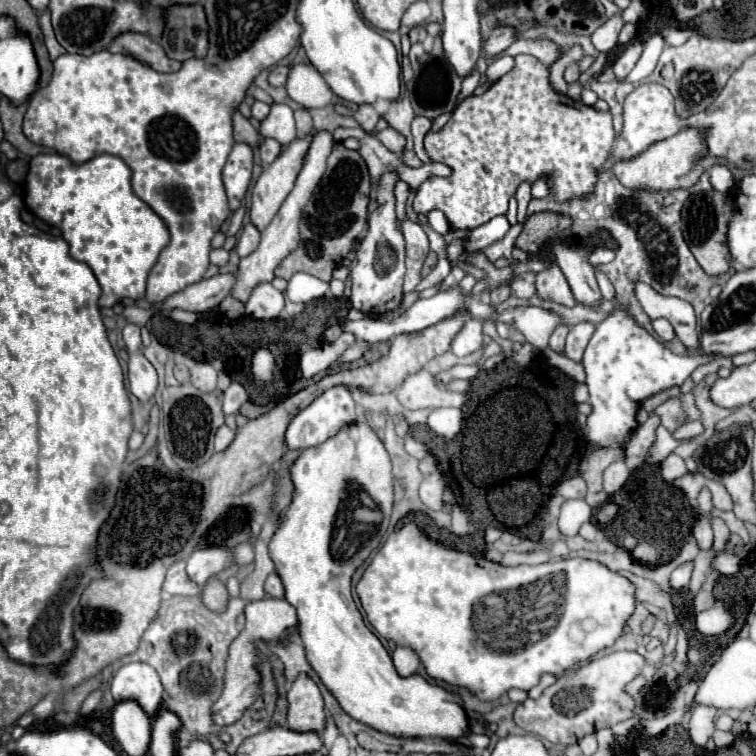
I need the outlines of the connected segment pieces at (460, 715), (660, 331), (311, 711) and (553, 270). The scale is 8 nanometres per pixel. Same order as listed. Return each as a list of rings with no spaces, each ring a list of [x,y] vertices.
[[[362,421],[362,423],[354,423],[354,425],[348,425],[344,427],[336,437],[316,445],[316,447],[310,447],[310,449],[304,449],[300,453],[300,457],[296,459],[296,463],[292,465],[290,469],[292,473],[292,481],[294,481],[294,487],[296,487],[296,493],[294,493],[294,499],[288,507],[288,511],[284,513],[282,517],[282,523],[278,527],[278,531],[274,533],[272,541],[270,541],[270,555],[272,555],[272,561],[276,565],[276,571],[286,587],[286,601],[290,605],[296,607],[298,611],[298,627],[300,627],[300,637],[304,641],[304,647],[306,647],[306,657],[308,657],[308,663],[314,667],[314,671],[320,675],[322,683],[326,685],[326,689],[338,699],[340,707],[356,721],[376,729],[376,731],[382,731],[382,733],[388,733],[388,735],[394,735],[394,737],[430,737],[430,739],[444,739],[444,741],[458,741],[466,735],[470,735],[470,727],[468,727],[468,715],[462,707],[462,699],[460,695],[456,693],[450,693],[446,691],[444,687],[440,685],[434,685],[434,683],[428,683],[422,675],[414,673],[412,677],[400,677],[396,673],[396,667],[392,665],[392,657],[390,653],[386,651],[386,647],[380,643],[380,639],[366,627],[364,619],[362,619],[362,613],[358,611],[354,599],[352,599],[352,575],[356,573],[356,569],[366,561],[366,557],[380,545],[382,541],[382,535],[386,533],[388,529],[388,521],[390,521],[390,513],[392,513],[392,499],[394,499],[394,493],[392,493],[392,471],[390,471],[390,457],[382,445],[382,441],[376,437],[376,433],[372,431],[372,427]]]
[[[654,319],[654,321],[652,321],[652,327],[654,327],[656,335],[658,335],[662,341],[672,341],[672,339],[676,337],[674,327],[672,327],[666,319]]]
[[[300,673],[288,691],[288,727],[296,731],[322,731],[326,725],[324,699],[310,675]]]
[[[552,265],[548,271],[542,271],[536,275],[536,291],[538,291],[538,297],[550,299],[550,301],[560,303],[564,307],[576,305],[574,295],[568,287],[568,281],[558,265]]]

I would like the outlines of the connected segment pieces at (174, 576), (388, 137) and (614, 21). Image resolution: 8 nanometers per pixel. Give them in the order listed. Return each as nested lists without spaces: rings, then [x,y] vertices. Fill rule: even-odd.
[[[176,561],[166,575],[164,581],[164,591],[170,595],[200,595],[202,587],[200,585],[192,585],[192,581],[188,581],[188,573],[186,573],[186,561]]]
[[[388,127],[384,131],[378,131],[376,133],[376,139],[388,149],[392,151],[394,155],[402,155],[404,153],[404,147],[406,147],[406,137],[402,133],[398,133],[396,129]]]
[[[614,15],[600,29],[596,29],[592,33],[592,45],[596,47],[596,51],[598,53],[608,53],[610,49],[614,49],[614,45],[618,43],[618,35],[620,35],[622,27],[624,27],[622,17]]]

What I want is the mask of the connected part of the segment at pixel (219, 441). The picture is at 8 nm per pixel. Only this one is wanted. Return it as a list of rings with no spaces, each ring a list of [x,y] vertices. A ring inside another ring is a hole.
[[[222,425],[222,427],[216,431],[216,451],[224,451],[224,449],[232,443],[234,435],[236,435],[236,431],[234,431],[234,429],[230,429],[230,427]]]

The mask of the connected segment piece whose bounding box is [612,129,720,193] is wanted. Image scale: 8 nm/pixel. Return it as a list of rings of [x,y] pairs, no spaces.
[[[684,129],[684,131],[676,133],[674,137],[652,145],[648,151],[644,151],[634,161],[614,163],[612,173],[626,189],[648,189],[648,193],[690,189],[698,183],[702,173],[706,173],[712,165],[720,163],[720,159],[714,159],[714,157],[706,157],[706,159],[700,159],[698,163],[694,163],[694,159],[702,157],[704,153],[706,153],[706,147],[704,147],[702,135],[696,129]]]

